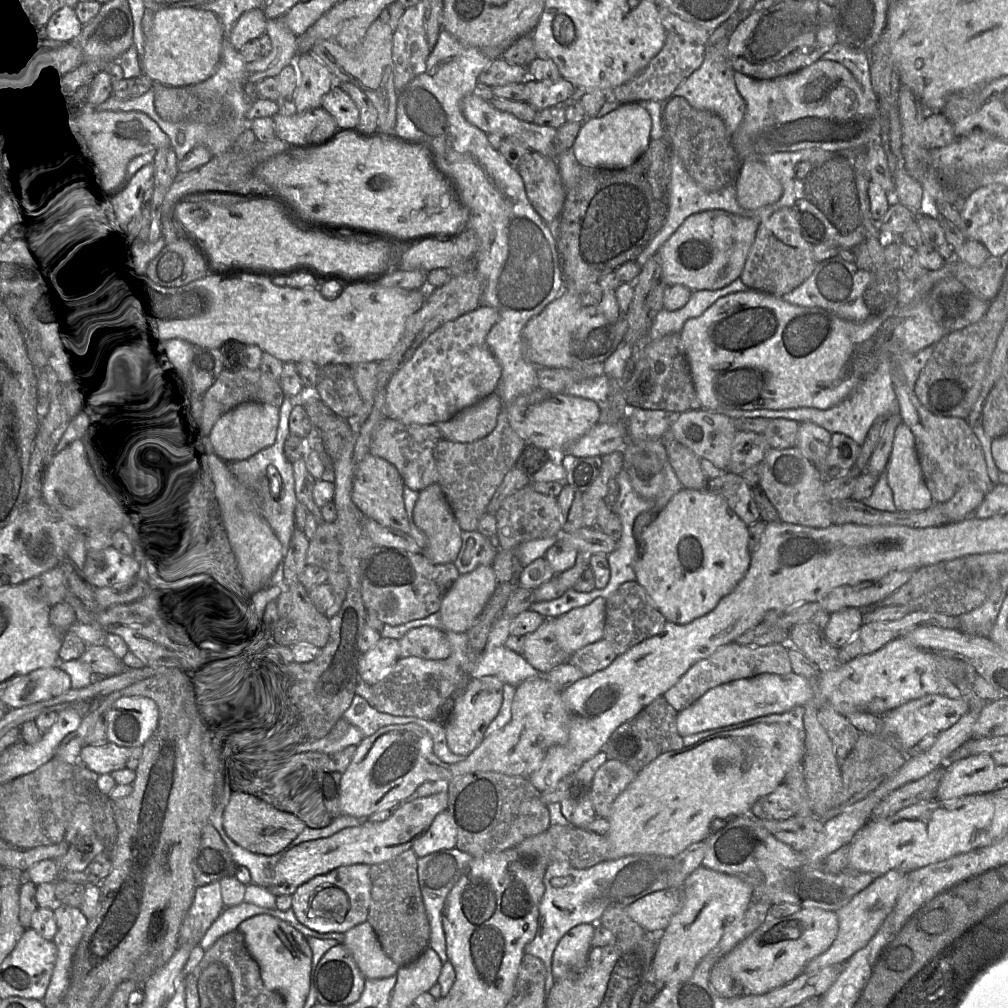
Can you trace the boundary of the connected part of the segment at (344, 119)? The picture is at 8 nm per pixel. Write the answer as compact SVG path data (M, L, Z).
M337 84L323 97L321 107L334 117L337 126L358 125L360 118L358 106Z

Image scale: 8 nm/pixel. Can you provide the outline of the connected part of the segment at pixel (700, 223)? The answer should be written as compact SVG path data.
M724 210L690 215L661 246L658 260L667 286L683 285L693 291L718 290L740 277L761 221Z

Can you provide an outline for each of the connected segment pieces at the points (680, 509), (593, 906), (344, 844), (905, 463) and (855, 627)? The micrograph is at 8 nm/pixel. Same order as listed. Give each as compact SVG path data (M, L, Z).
M683 488L670 499L640 537L634 566L636 582L642 586L666 621L688 624L711 612L746 575L751 562L748 534L749 526L735 514L722 496L708 489Z
M636 854L602 861L587 869L575 869L566 861L551 861L543 879L544 895L539 905L538 928L534 939L525 947L525 953L539 958L545 966L545 984L554 985L552 958L559 941L579 924L595 924L611 906L627 907L636 900L666 889L673 858Z
M443 790L401 803L383 822L365 820L358 826L319 836L284 850L284 855L273 868L272 880L267 889L275 896L292 896L303 883L340 866L352 864L371 866L391 860L402 852L412 849L414 842L428 830L439 813L447 810L447 807L448 794Z
M904 423L895 432L886 471L897 511L923 511L933 505L918 460L914 435Z
M847 607L831 613L824 630L827 640L838 648L849 643L863 625L863 610L866 609Z

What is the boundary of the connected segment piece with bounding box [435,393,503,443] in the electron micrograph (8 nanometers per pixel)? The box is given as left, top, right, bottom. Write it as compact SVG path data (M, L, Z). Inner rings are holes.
M492 393L478 403L467 407L451 419L436 423L445 440L470 443L486 437L496 424L503 402L498 393Z

